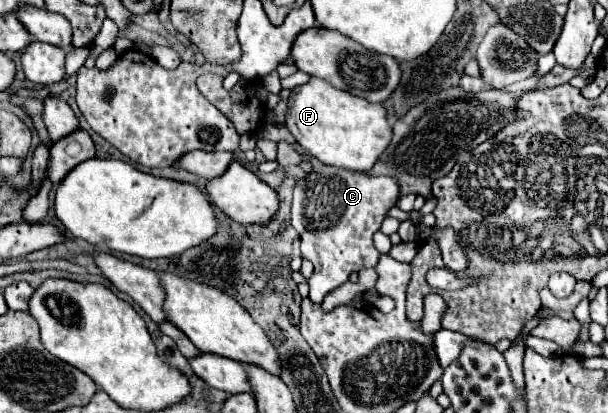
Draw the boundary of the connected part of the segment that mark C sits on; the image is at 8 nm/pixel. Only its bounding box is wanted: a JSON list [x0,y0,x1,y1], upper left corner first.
[291,161,399,303]

